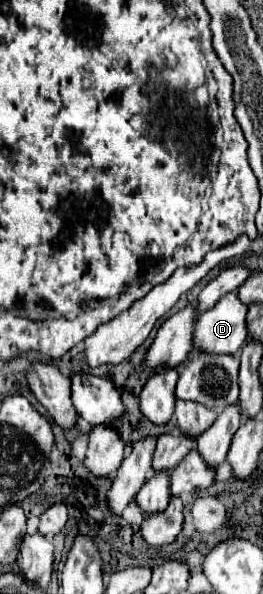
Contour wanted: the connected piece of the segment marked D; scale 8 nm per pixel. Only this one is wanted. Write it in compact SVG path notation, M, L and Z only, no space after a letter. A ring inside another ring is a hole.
M235 291L223 295L223 299L219 299L219 303L211 309L205 311L195 325L195 349L197 351L209 351L209 353L237 353L247 341L247 307L243 307L243 303L239 303L239 299L235 299Z

